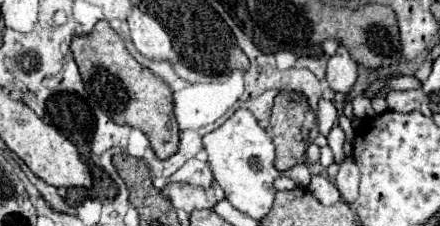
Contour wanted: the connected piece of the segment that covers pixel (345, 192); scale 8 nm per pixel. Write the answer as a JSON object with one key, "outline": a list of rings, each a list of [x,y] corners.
{"outline":[[[347,157],[341,167],[339,167],[339,173],[335,177],[335,183],[337,183],[337,189],[341,193],[341,197],[347,201],[347,203],[353,203],[357,199],[357,185],[359,185],[359,169],[355,165],[355,161],[351,157]]]}

